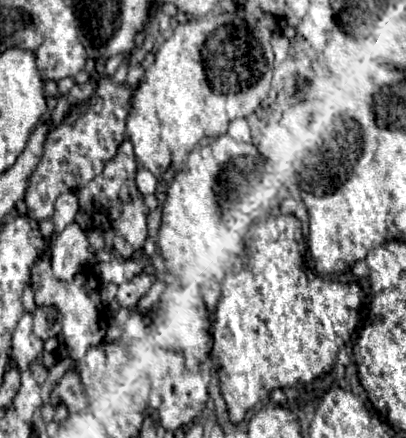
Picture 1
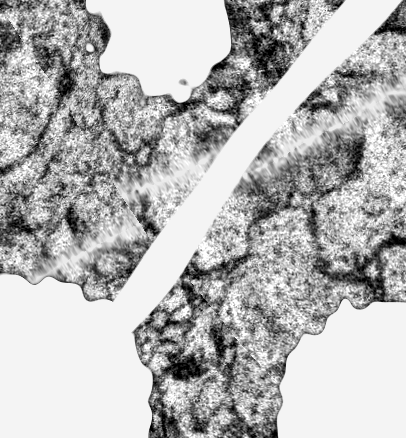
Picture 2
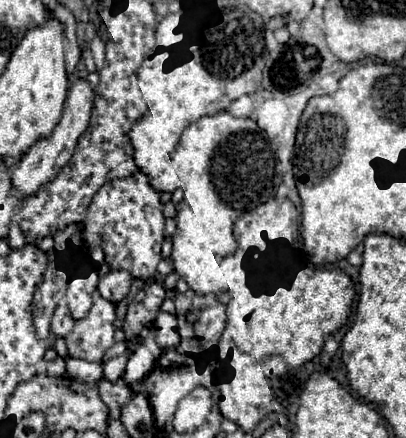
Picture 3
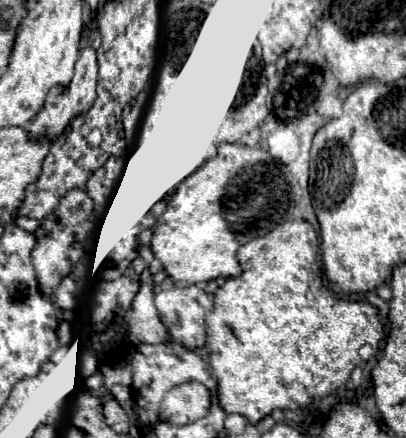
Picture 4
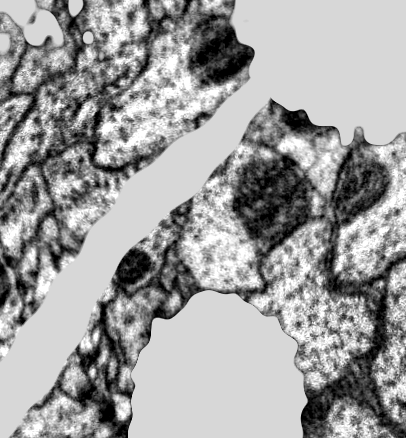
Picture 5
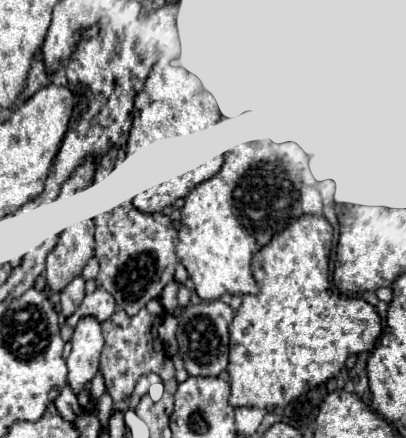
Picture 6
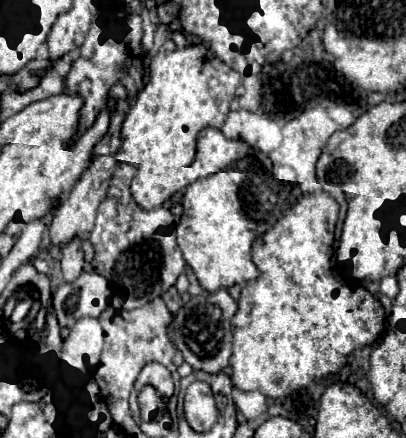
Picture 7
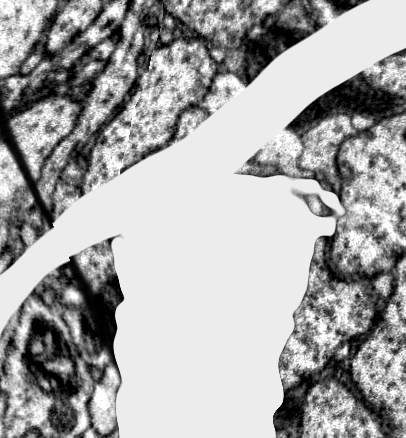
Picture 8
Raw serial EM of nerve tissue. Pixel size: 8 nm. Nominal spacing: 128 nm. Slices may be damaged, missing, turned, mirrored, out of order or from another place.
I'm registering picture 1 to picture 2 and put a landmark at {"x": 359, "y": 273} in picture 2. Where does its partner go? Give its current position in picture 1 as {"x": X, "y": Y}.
{"x": 351, "y": 271}

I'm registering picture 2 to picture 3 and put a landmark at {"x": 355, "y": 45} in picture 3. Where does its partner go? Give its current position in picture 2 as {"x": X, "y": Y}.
{"x": 363, "y": 64}

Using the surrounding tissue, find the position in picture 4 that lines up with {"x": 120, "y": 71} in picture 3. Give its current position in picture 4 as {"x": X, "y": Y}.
{"x": 116, "y": 49}

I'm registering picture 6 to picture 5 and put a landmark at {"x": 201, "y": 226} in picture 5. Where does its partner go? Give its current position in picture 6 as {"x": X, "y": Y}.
{"x": 197, "y": 227}

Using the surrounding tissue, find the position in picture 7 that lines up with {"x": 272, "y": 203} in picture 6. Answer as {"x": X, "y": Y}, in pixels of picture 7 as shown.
{"x": 275, "y": 197}

